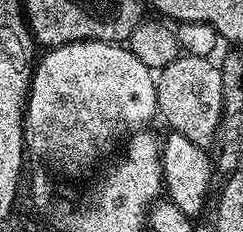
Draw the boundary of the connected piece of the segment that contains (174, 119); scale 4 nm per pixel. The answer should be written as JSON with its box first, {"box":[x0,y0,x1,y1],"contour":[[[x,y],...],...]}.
{"box":[156,53,223,148],"contour":[[[181,53],[170,65],[159,68],[156,79],[156,105],[171,130],[184,134],[196,146],[211,148],[223,117],[223,93],[220,68],[211,58]]]}

